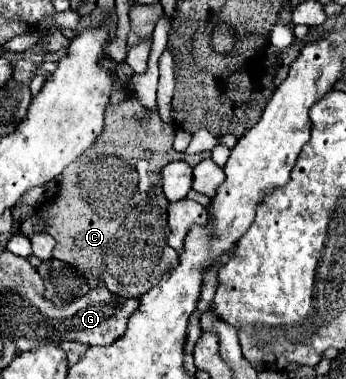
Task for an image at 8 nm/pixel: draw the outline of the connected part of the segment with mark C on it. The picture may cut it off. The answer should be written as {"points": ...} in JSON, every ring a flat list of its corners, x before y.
{"points":[[128,98,116,106,108,106,106,108,106,126,104,126,104,132,102,132,102,138,98,138,98,142,86,152,82,154,82,158,78,158,78,162,70,164,64,174,62,174,62,184,60,184,60,192,58,192,58,198,54,202,48,202,44,206,44,214,50,222,48,226,48,234,58,242,58,246,54,248,54,258,74,266,86,280,88,280,88,286,94,288,98,282,104,282,104,286,114,294,114,296,120,296,120,298,140,298,142,294,146,294,146,290,150,290,150,286,154,286,154,282,158,282,158,278,162,276,162,272,170,270,170,266,176,266,178,262,178,252,174,248,168,246,166,238,170,234,168,230,168,222,166,222,166,206,168,206,168,200,162,198,162,192,158,192,158,182,162,180,160,176,160,170,162,166,166,166,168,162,172,160,182,160,184,154,176,152,172,148,172,140,174,140,174,128,172,126,164,126,162,124,162,118,160,114,156,112,150,112,148,108,144,108,136,98]]}

